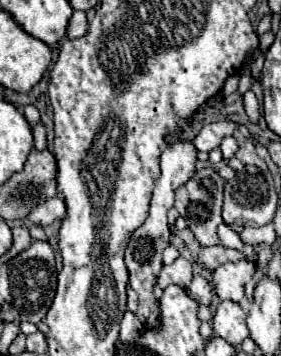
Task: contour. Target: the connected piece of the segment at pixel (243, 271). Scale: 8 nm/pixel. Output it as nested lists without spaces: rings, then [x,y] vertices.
[[[239,261],[239,263],[223,263],[213,273],[213,287],[219,299],[231,299],[239,303],[243,299],[243,287],[253,277],[255,263]]]

